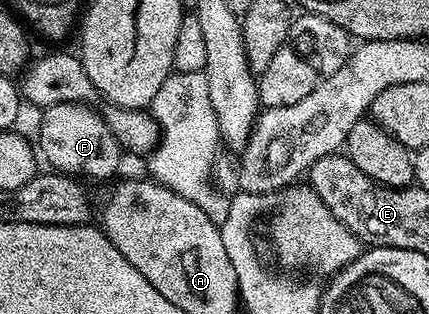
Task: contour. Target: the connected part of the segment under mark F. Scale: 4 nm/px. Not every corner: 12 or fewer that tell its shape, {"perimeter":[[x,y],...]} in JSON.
{"perimeter":[[93,105],[41,111],[43,159],[67,176],[110,178],[124,151]]}

